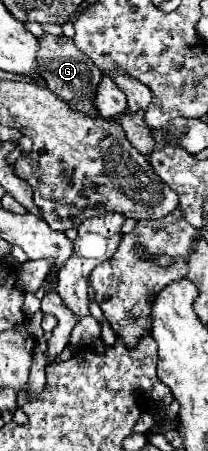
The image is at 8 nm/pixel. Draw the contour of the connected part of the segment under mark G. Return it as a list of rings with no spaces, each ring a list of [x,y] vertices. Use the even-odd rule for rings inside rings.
[[[43,35],[39,39],[41,49],[39,49],[39,73],[45,77],[47,87],[57,95],[63,97],[67,101],[67,105],[71,105],[71,109],[91,115],[91,117],[99,117],[99,113],[95,113],[95,89],[99,85],[99,79],[103,77],[103,73],[83,55],[83,51],[73,43],[73,39],[61,35]]]

